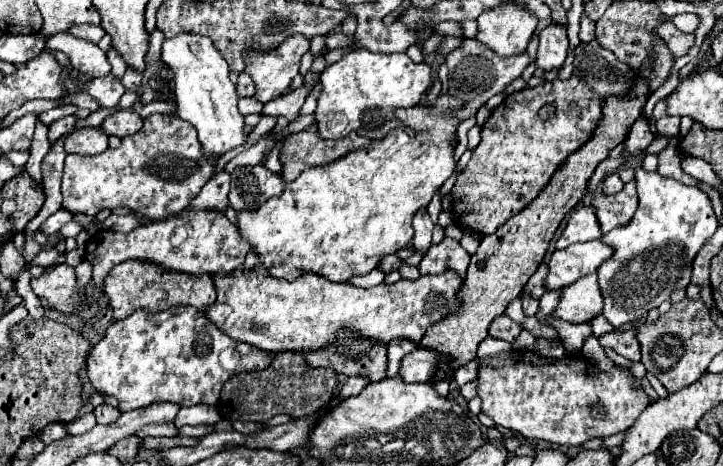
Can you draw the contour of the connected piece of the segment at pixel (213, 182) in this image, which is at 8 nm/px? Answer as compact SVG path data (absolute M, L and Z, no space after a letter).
M218 171L204 185L204 189L192 199L190 207L224 211L226 205L228 205L228 191L230 191L230 175L226 171Z

